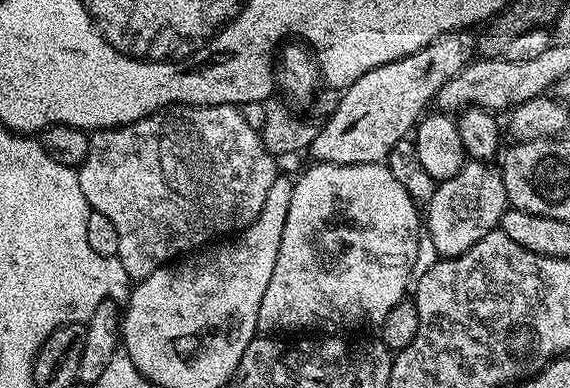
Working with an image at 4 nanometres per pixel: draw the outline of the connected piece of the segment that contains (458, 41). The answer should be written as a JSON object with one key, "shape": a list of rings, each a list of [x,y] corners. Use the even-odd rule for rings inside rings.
{"shape":[[[463,29],[454,30],[452,34],[440,34],[437,41],[411,56],[388,62],[379,68],[371,68],[371,72],[359,76],[359,80],[355,80],[355,84],[344,87],[339,100],[339,108],[335,108],[331,117],[324,119],[315,140],[309,145],[308,153],[314,154],[317,157],[314,159],[318,163],[331,166],[384,163],[388,159],[391,148],[395,148],[395,144],[399,144],[401,138],[410,137],[411,131],[436,99],[439,88],[443,88],[443,84],[447,84],[447,80],[454,78],[462,68],[474,61],[474,58],[474,35],[468,29]]]}

